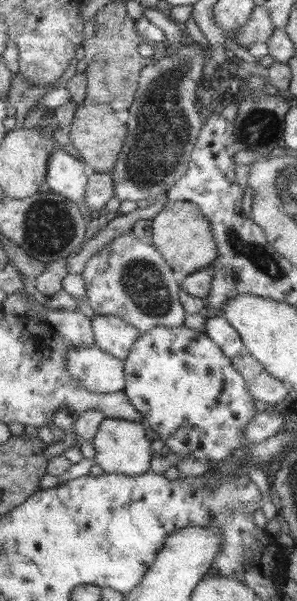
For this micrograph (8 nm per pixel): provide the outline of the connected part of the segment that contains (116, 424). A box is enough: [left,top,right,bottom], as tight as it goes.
[93,417,156,476]

